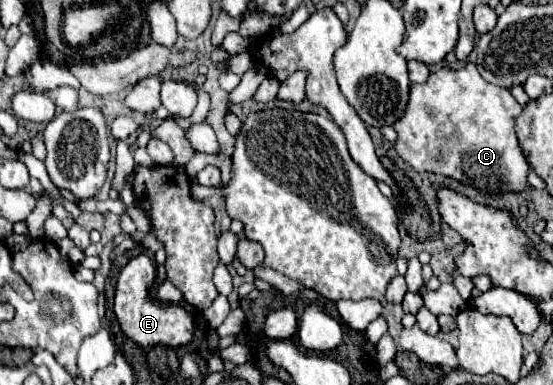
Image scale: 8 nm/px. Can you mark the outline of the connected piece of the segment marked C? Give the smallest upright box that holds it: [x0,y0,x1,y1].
[393,63,529,191]

